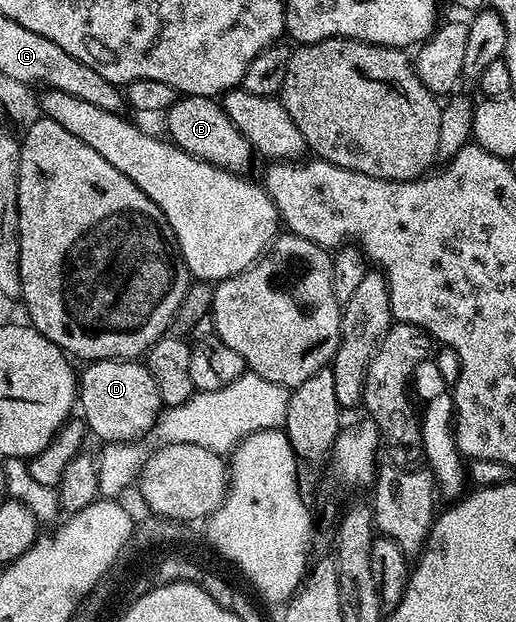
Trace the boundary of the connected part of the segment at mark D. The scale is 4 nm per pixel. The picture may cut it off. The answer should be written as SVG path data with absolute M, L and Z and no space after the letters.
M96 359L88 362L87 367L77 379L77 407L81 418L87 424L87 430L92 436L104 439L104 444L133 443L142 440L142 435L152 430L159 420L165 404L157 393L157 381L149 373L146 362L134 359Z

